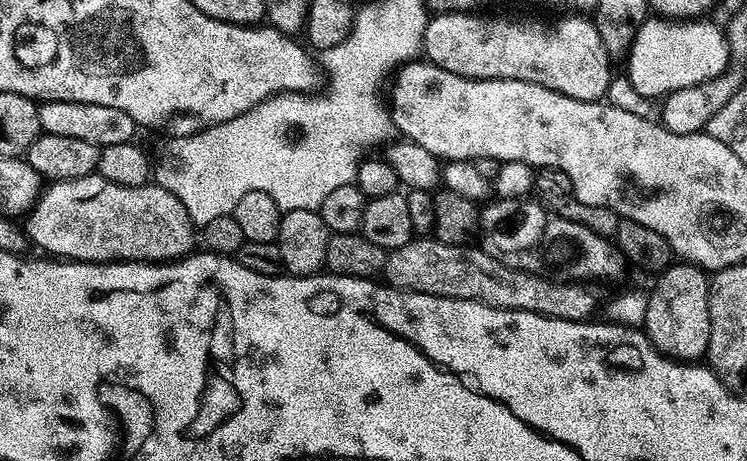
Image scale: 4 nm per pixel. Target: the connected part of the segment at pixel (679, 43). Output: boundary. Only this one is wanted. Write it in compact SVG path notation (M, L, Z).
M648 18L637 27L632 47L626 57L626 64L628 64L627 78L634 86L637 97L663 98L670 92L677 92L683 88L713 80L715 76L720 76L729 69L730 53L725 29L711 24L708 18L693 18L683 22L668 18Z

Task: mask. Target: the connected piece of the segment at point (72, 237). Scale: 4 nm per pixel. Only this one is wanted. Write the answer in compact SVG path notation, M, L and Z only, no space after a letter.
M99 174L49 183L37 200L36 207L27 213L27 220L27 239L31 243L33 240L44 251L41 253L86 264L167 264L184 259L198 244L198 232L190 214L186 214L186 206L182 206L182 202L178 202L168 188L162 188L155 182L137 188L118 186Z

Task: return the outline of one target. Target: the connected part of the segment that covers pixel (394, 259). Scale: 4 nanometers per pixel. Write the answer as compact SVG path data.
M414 238L406 246L396 248L393 252L388 253L382 276L391 287L398 288L401 292L417 292L442 298L454 298L455 300L477 300L491 308L533 312L555 320L587 321L591 317L588 315L596 308L596 296L588 289L591 287L584 284L548 280L545 276L535 276L529 272L506 266L491 251L485 250L483 247L462 244L450 246L435 238Z

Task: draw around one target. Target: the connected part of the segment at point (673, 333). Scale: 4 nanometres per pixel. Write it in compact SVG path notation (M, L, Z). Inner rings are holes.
M673 262L659 273L656 289L647 293L648 305L642 331L654 347L677 362L696 362L707 353L710 342L710 276L697 264Z

